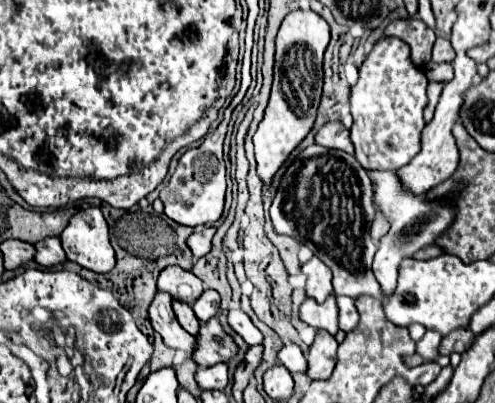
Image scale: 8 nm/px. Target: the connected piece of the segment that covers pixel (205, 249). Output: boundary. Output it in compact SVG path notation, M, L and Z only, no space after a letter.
M203 226L199 230L195 230L191 236L189 236L189 248L193 250L195 258L201 258L205 254L209 254L211 250L211 238L215 234L215 228L213 226Z

